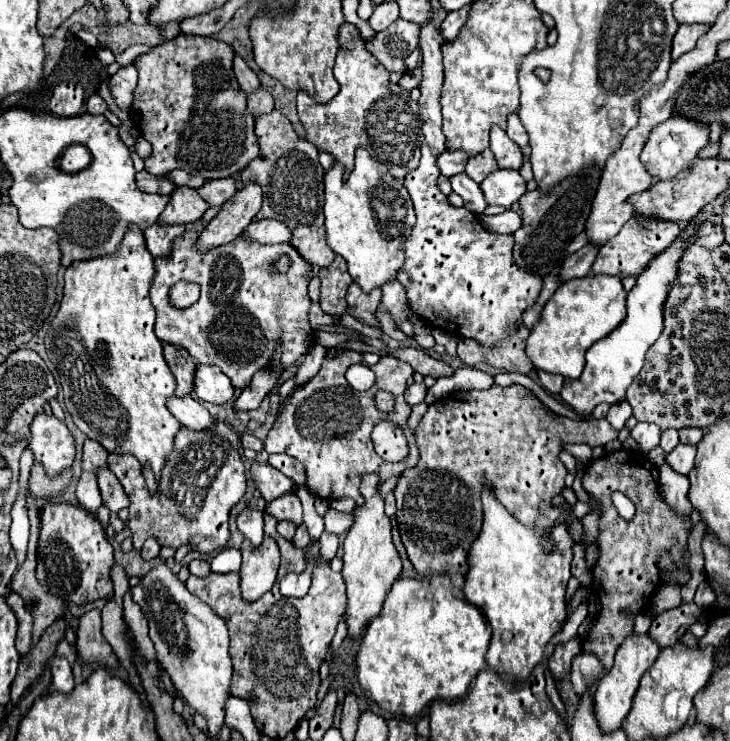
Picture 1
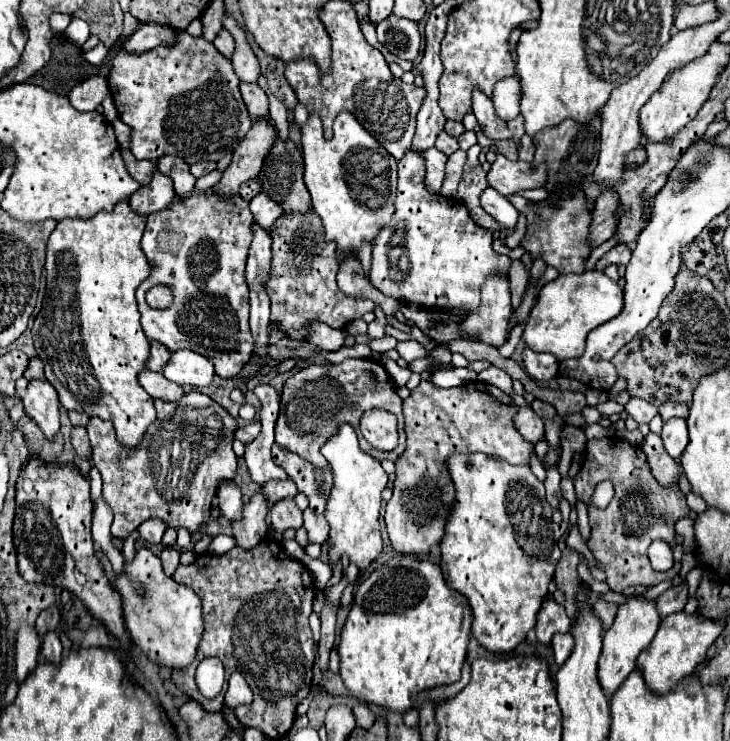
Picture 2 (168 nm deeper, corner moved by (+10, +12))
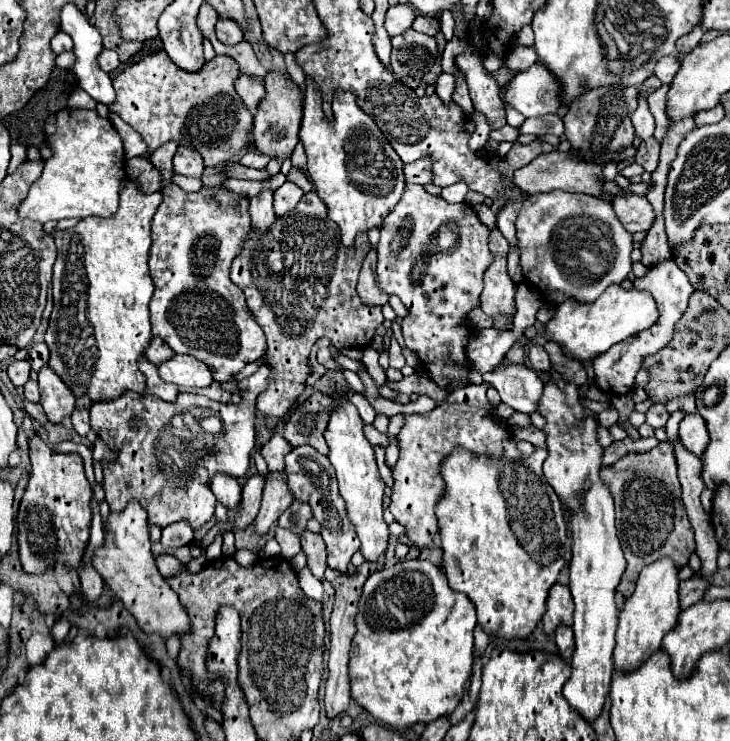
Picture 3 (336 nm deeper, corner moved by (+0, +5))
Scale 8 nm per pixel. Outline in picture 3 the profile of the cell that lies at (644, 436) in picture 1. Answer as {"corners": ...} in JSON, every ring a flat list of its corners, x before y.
{"corners":[[651,405,649,411,645,413,645,417,647,417,647,423,653,429,659,429,659,427,665,427,665,423,669,419,669,413,665,411,665,405]]}

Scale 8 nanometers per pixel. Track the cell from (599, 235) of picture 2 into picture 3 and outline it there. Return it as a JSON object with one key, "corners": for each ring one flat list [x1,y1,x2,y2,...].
{"corners":[[617,195,611,203,617,219,629,233,647,231,653,225,655,213,645,195]]}

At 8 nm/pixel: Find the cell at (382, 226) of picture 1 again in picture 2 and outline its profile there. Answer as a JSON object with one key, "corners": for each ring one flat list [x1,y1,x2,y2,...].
{"corners":[[313,112,309,114,309,120,301,126,301,150,303,150,303,180,311,194,313,210,321,216,325,226,325,238,337,242,337,250,345,252,351,250,351,254,357,252,361,242,369,240,379,234,379,230,391,220,395,210,395,194,397,194,397,160,381,148,381,144,365,132,365,128,355,120,351,112,339,112,333,124,333,138,325,140,321,118]]}

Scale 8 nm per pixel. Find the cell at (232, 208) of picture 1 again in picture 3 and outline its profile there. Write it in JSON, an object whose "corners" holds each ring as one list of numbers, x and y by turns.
{"corners":[[267,73,265,87,267,87,267,99,263,99,263,105,259,105,259,109,255,113,253,143,249,145,249,149,283,163,285,159,291,157,291,153,299,141,303,101,301,101,299,87,291,79,283,77,281,73]]}

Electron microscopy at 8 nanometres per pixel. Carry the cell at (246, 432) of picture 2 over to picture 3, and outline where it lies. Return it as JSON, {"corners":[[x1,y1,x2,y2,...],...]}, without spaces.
{"corners":[[273,433,273,437,261,447,261,455,267,461,267,467,271,471,283,471,283,455,287,455,287,451,291,451,289,443,283,439,281,433]]}

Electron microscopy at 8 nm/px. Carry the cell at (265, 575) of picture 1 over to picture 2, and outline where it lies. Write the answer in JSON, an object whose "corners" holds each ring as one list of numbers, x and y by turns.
{"corners":[[263,490,255,492,243,506,243,518,233,522,233,538,243,550,255,548,267,536,267,500]]}

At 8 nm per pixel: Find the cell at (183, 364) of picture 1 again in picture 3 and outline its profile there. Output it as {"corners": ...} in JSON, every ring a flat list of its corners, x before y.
{"corners":[[159,337,151,339,151,347,145,351,145,357,153,363,153,365,161,365,167,359,171,359,175,353,171,351,171,347,167,347,167,343,163,343]]}

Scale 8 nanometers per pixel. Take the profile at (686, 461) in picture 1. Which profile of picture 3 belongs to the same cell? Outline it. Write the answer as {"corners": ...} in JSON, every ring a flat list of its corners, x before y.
{"corners":[[699,413,683,417,683,421,679,423,679,441,687,451,701,457,707,447,707,427]]}

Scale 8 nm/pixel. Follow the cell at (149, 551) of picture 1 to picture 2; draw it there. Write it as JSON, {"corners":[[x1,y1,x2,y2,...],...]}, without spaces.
{"corners":[[151,518,151,520,147,520,147,522,143,522,139,526,141,540,151,542,151,544,159,544,161,538,163,538,163,534,165,534,165,530,167,530,167,524,161,522,161,520,157,520,157,518]]}

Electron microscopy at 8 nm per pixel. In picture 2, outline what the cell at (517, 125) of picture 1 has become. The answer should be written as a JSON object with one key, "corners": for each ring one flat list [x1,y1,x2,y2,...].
{"corners":[[517,74,507,76,505,80,499,80,493,88,493,104,501,120,513,120,519,116,517,108,521,102,521,86,517,84]]}

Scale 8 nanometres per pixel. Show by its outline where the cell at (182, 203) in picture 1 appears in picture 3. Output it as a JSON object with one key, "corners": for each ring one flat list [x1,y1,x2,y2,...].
{"corners":[[179,147,175,157,173,157,173,171,177,175,185,175,185,177,197,177,201,179,203,175,203,159,199,153,195,151,187,151,187,147]]}

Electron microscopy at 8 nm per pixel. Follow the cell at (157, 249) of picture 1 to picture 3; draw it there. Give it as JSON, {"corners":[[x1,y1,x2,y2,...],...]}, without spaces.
{"corners":[[165,143,163,147,159,147,159,151,155,151,155,155,151,155,151,163,155,169,161,171,161,185,167,187,173,181,173,155,175,155,177,147,175,143]]}

